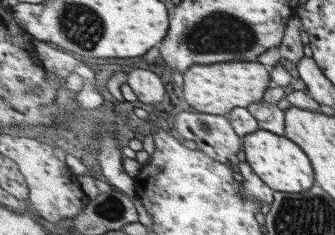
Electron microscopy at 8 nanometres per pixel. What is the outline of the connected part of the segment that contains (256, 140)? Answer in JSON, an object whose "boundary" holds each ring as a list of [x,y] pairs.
{"boundary":[[[259,129],[243,137],[246,161],[261,176],[261,179],[275,192],[300,193],[310,191],[317,183],[316,173],[306,151],[286,136]]]}

